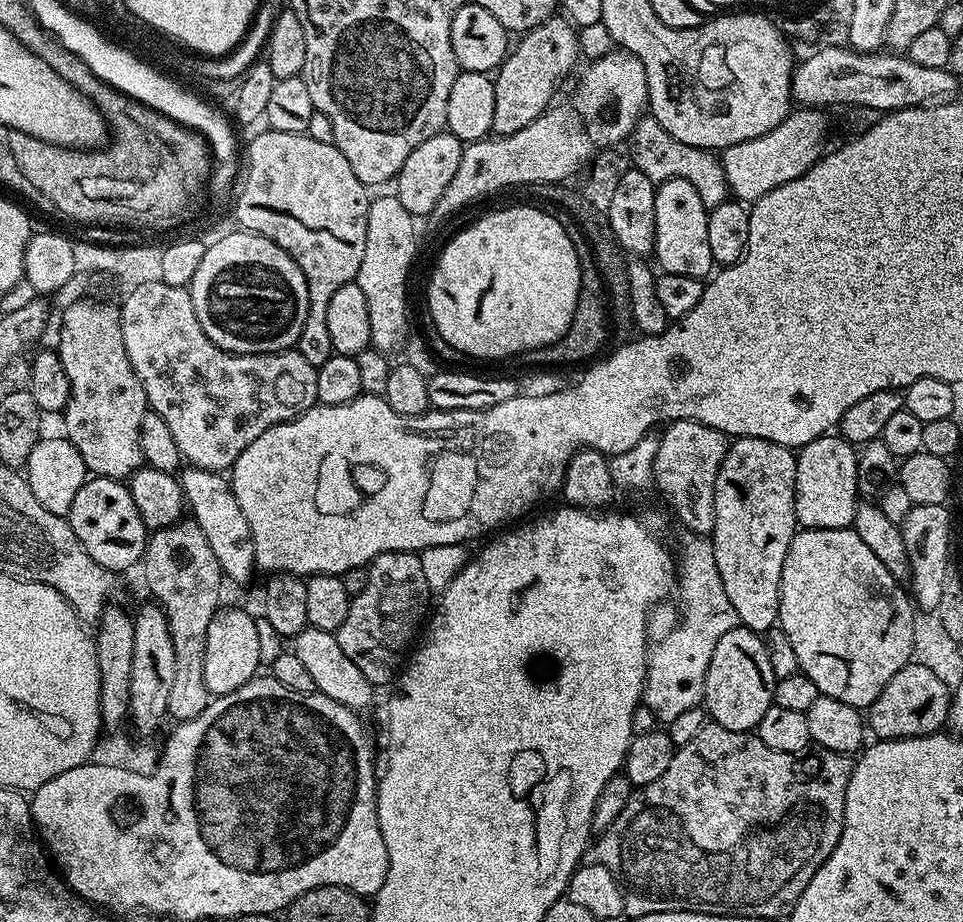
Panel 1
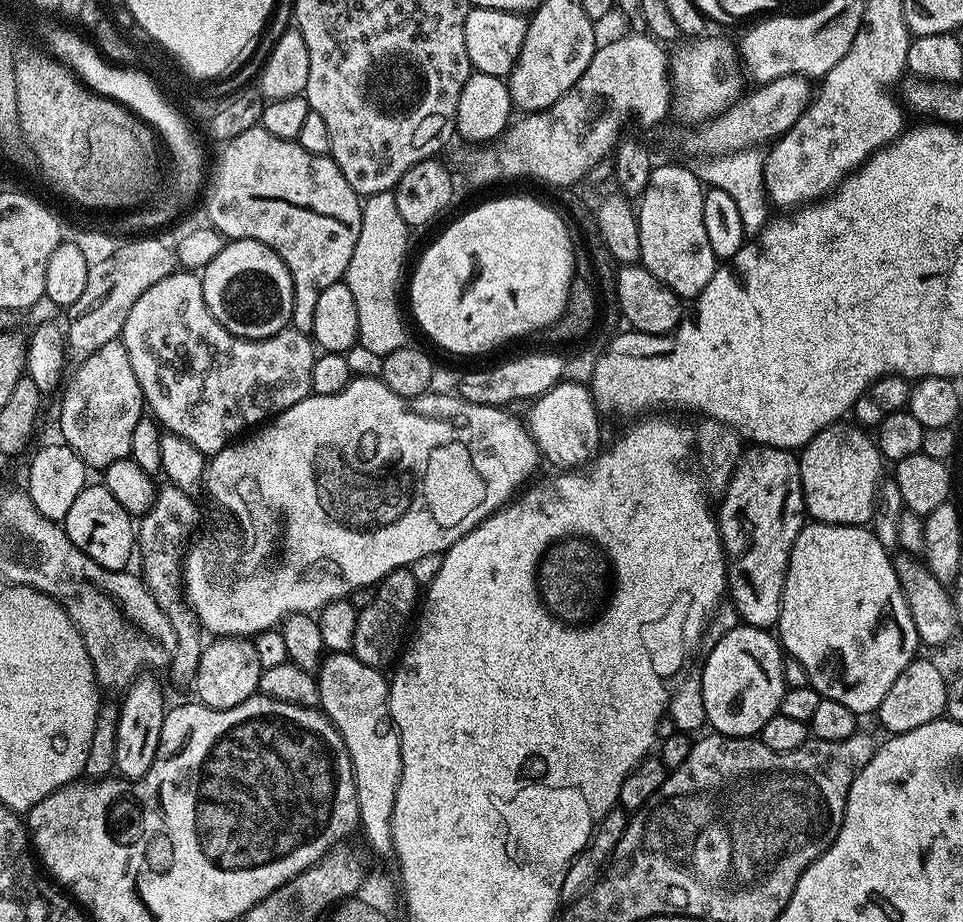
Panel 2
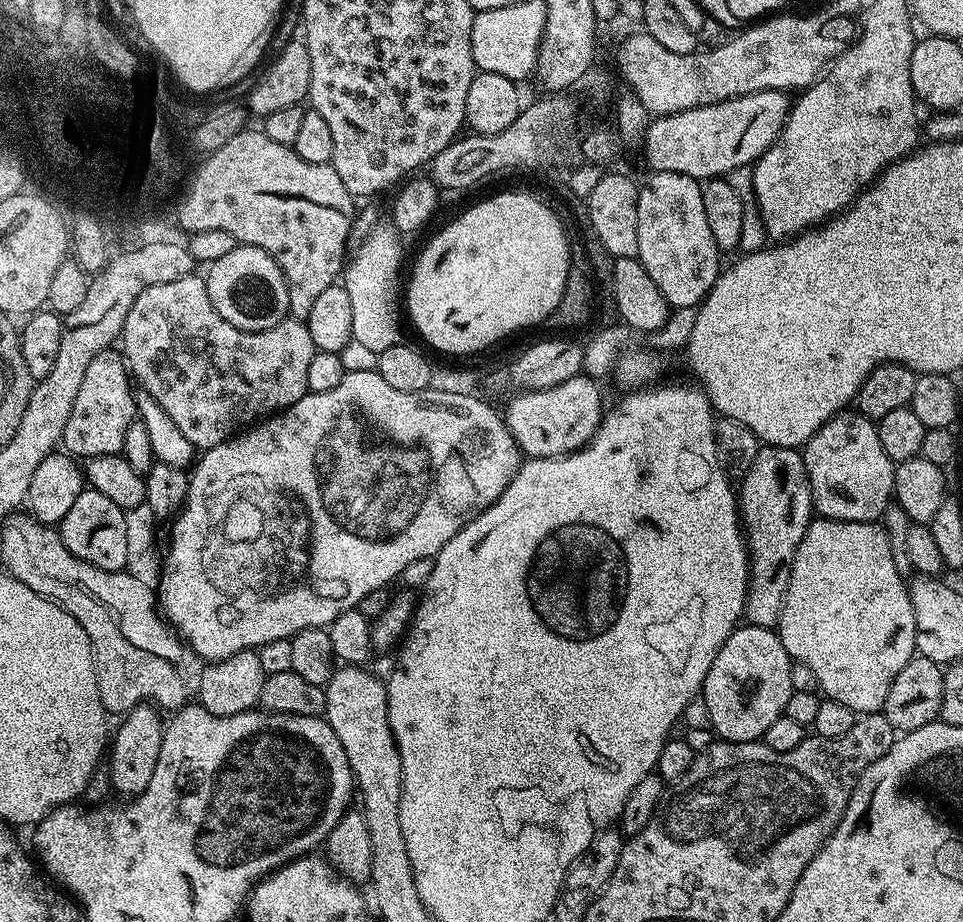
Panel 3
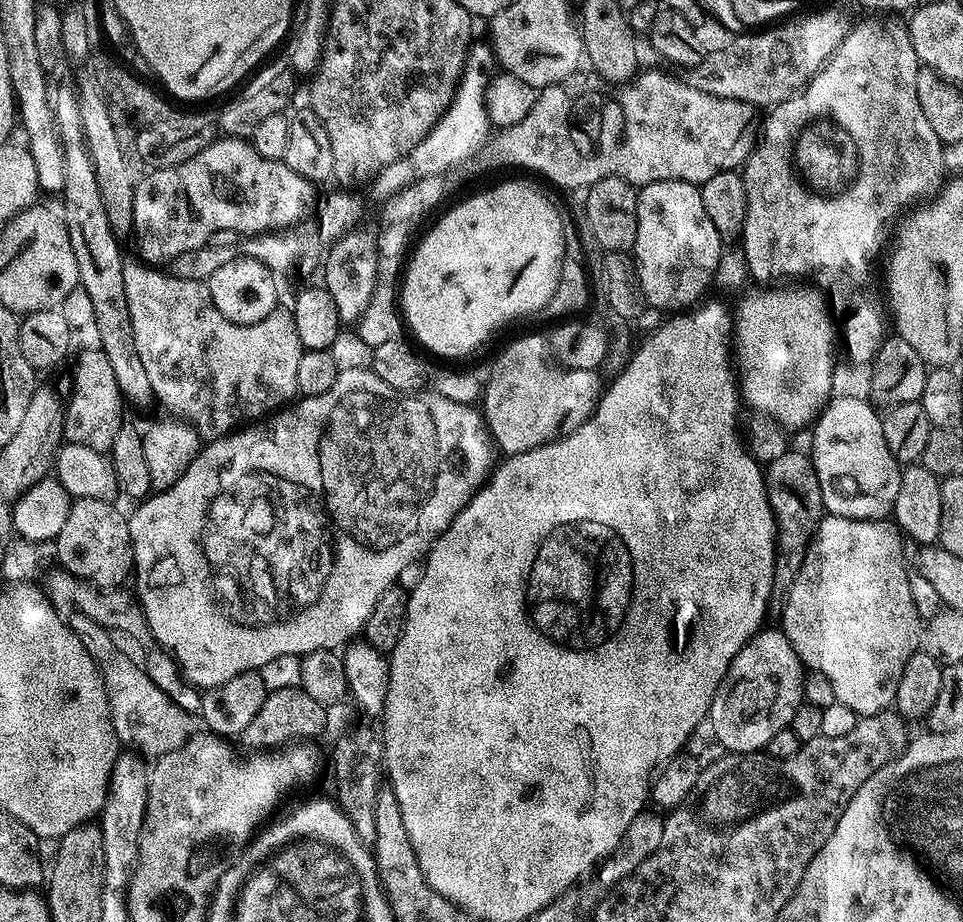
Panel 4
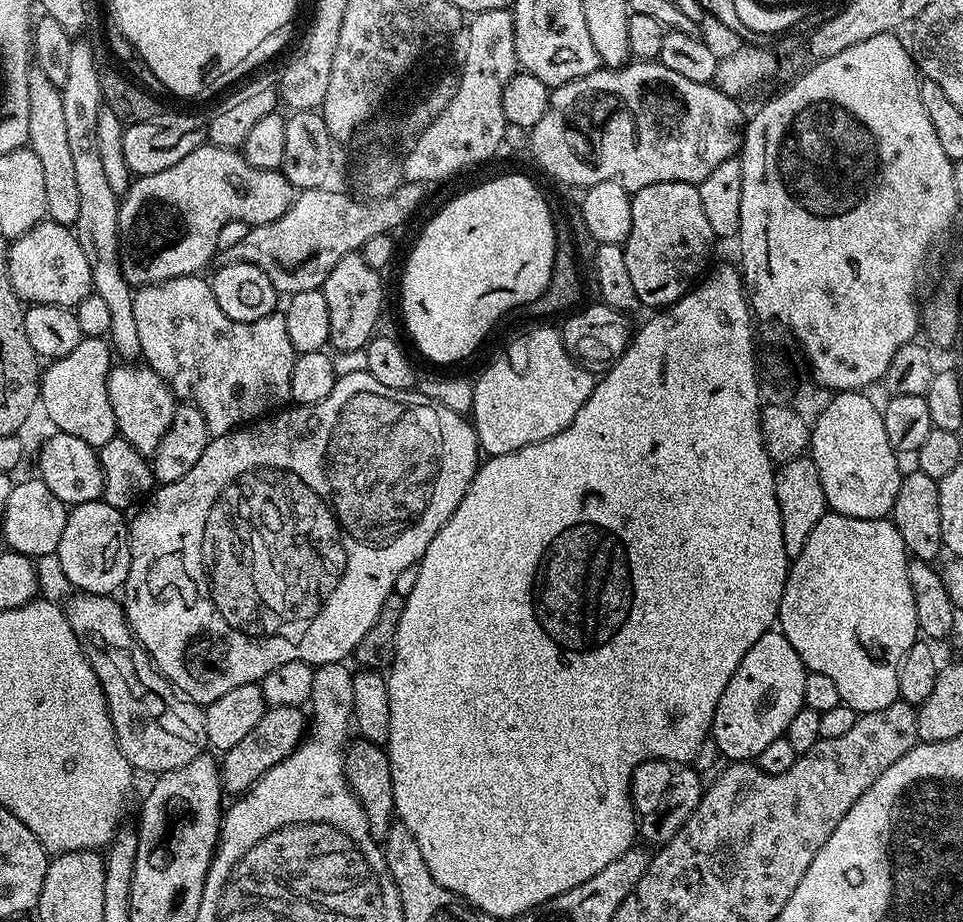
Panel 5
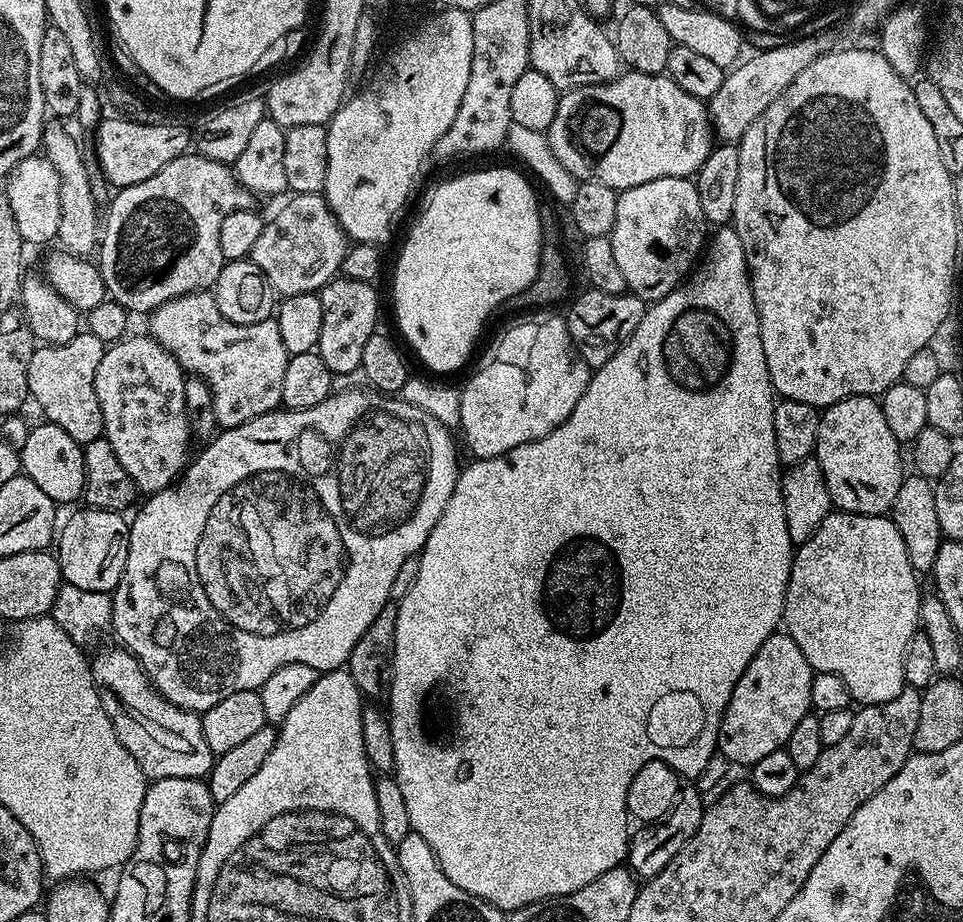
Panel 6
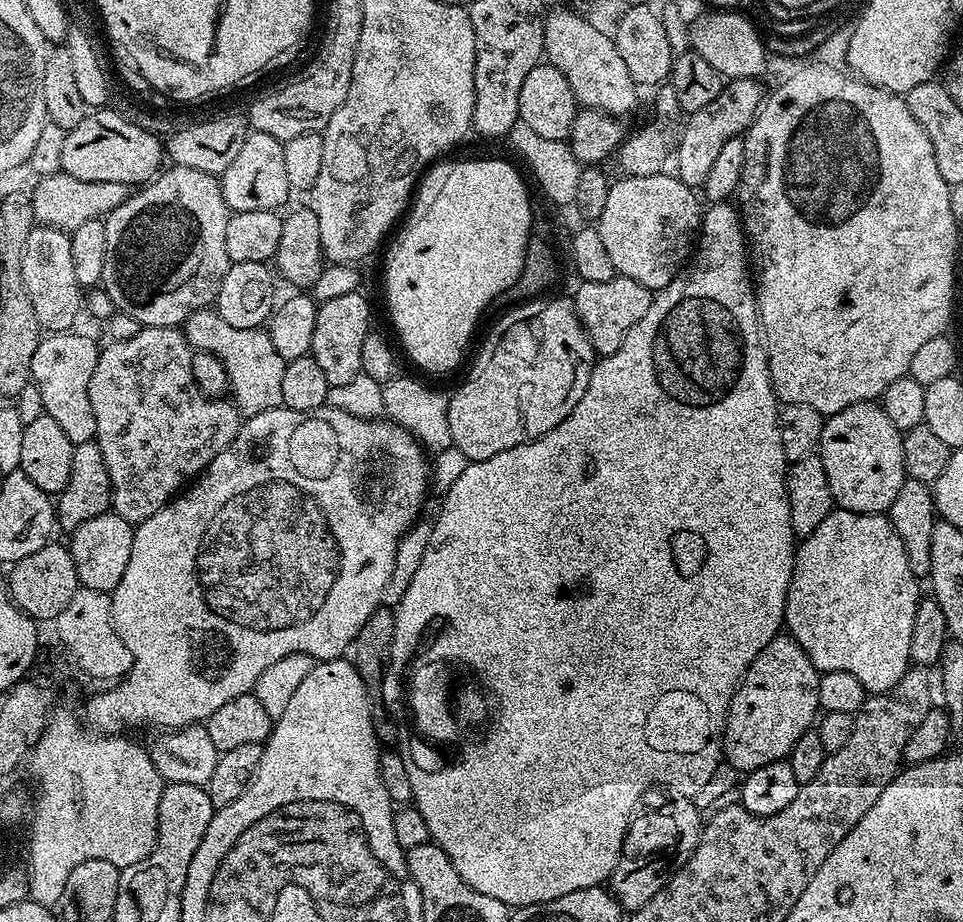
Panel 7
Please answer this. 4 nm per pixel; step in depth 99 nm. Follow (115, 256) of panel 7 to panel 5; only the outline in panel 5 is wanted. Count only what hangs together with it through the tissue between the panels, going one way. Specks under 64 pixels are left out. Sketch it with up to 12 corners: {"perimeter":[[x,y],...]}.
{"perimeter":[[206,142],[131,181],[120,269],[133,289],[203,273],[218,230],[274,222],[279,170]]}

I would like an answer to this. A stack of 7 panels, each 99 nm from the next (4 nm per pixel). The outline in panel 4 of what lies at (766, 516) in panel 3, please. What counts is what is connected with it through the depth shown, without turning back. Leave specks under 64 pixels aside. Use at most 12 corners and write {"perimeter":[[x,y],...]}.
{"perimeter":[[774,458],[772,591],[787,593],[826,509],[811,459]]}

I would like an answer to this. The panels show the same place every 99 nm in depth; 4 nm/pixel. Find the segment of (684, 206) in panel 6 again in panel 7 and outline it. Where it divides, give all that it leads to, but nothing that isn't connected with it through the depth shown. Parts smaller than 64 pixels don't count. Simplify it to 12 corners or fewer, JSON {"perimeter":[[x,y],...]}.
{"perimeter":[[674,174],[609,183],[598,227],[653,290],[685,267],[702,204]]}

